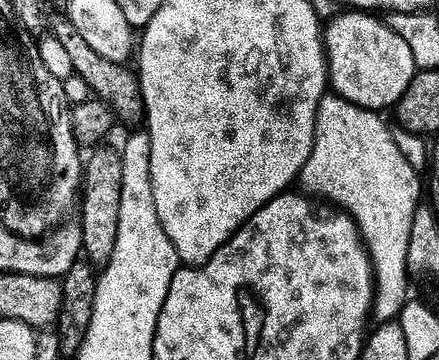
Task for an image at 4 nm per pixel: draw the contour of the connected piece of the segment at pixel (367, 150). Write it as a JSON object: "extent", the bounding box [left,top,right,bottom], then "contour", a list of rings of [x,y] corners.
{"extent":[298,95,422,323],"contour":[[[337,95],[324,96],[316,112],[314,151],[310,151],[310,159],[300,172],[298,181],[301,186],[304,184],[302,189],[305,194],[333,201],[336,204],[333,206],[347,213],[360,228],[360,238],[363,239],[368,257],[372,261],[375,320],[378,319],[377,322],[380,323],[392,323],[399,318],[400,312],[410,300],[407,253],[410,251],[411,227],[414,225],[415,213],[422,206],[422,177],[402,155],[395,142],[393,130],[388,129],[382,117],[379,112],[363,109],[362,106]]]}

